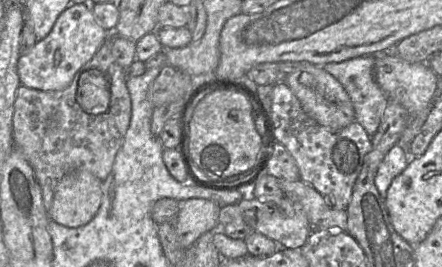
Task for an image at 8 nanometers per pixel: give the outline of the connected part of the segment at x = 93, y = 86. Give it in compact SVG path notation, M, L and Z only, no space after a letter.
M101 72L83 73L83 80L78 89L78 101L91 114L102 114L107 111L111 91L107 76Z

